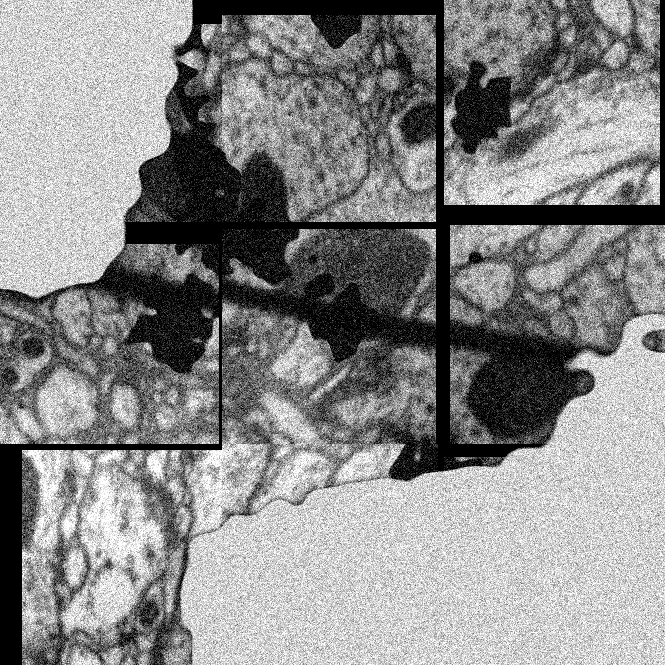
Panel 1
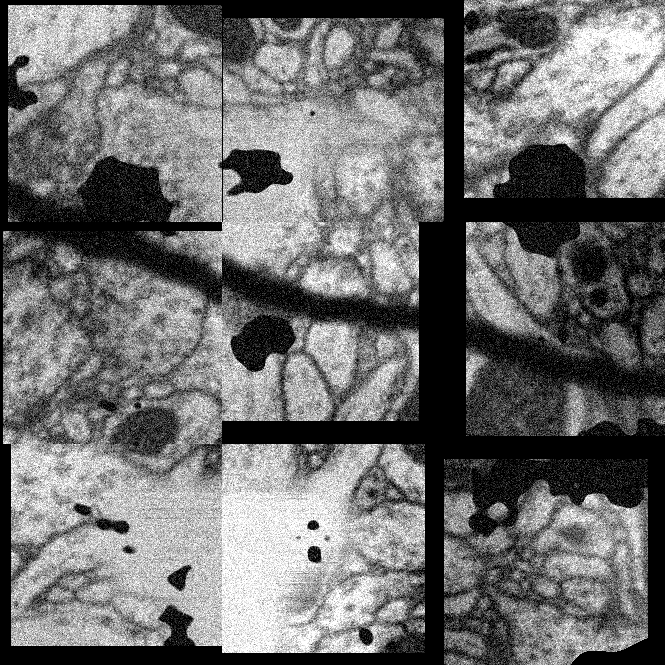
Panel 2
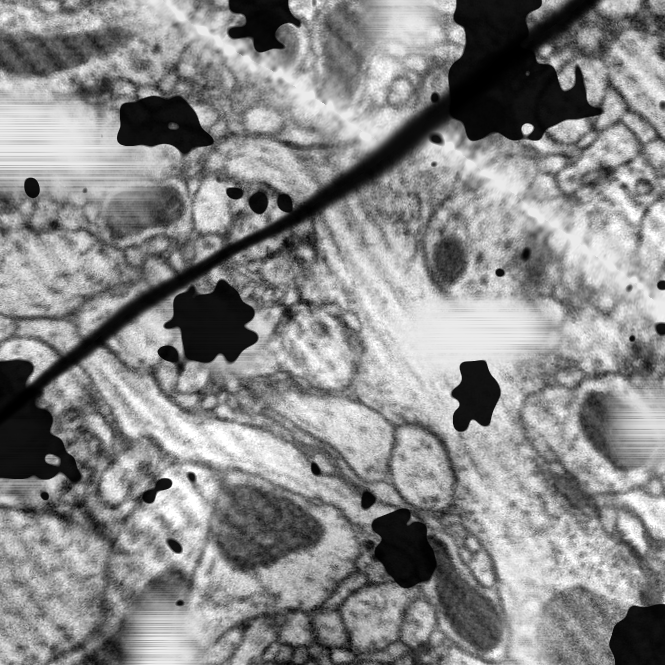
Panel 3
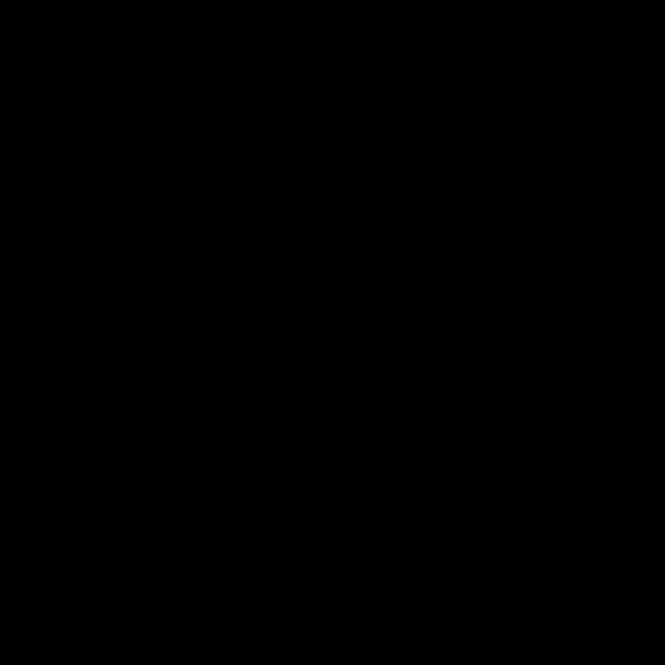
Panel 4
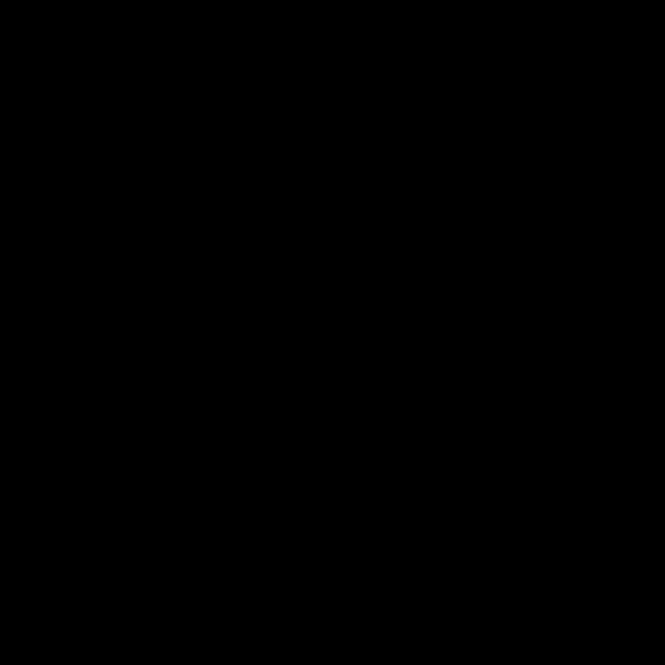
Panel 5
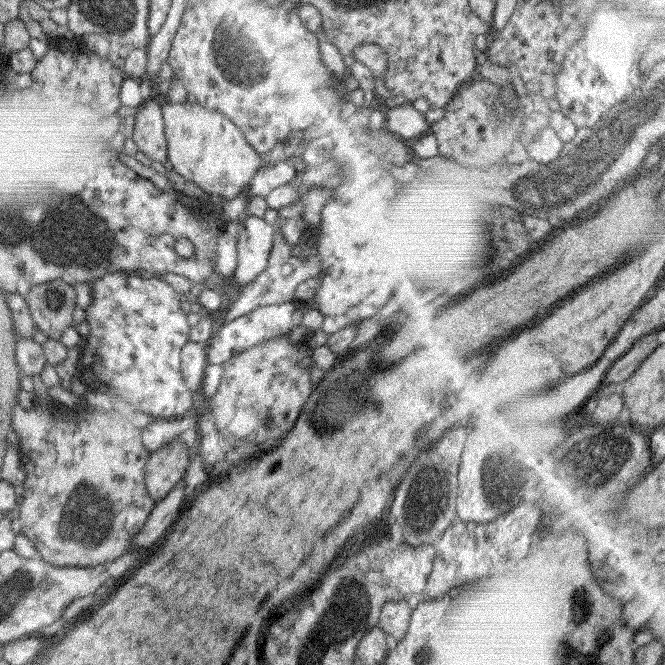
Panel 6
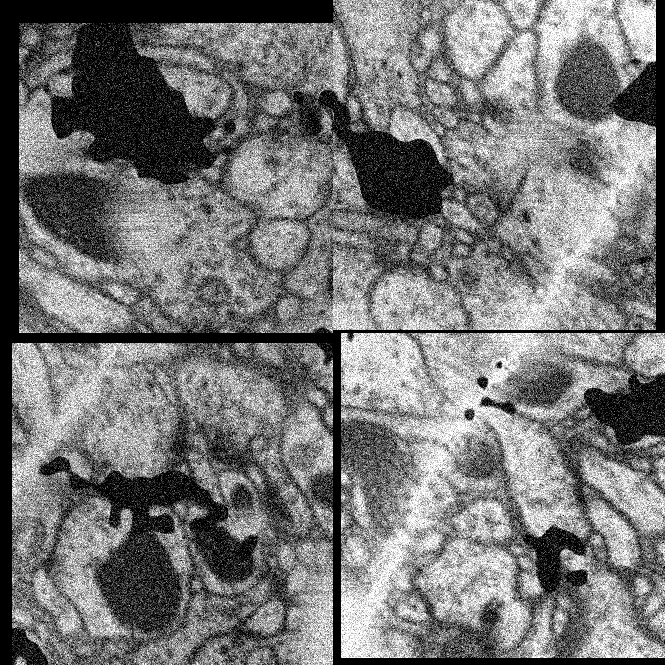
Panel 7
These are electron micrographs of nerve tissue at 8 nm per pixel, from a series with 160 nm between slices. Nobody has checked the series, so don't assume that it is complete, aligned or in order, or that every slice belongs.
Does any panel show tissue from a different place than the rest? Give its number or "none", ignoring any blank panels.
6

